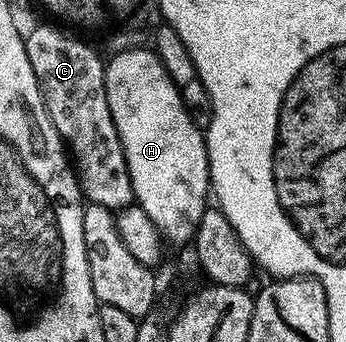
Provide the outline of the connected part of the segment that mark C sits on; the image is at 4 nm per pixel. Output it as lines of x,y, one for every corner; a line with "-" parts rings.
44,22
37,23
36,29
30,33
30,38
24,40
26,58
30,58
30,70
34,70
34,78
38,82
40,97
44,103
46,114
58,130
60,139
70,157
70,163
80,184
80,195
85,201
98,206
106,206
113,210
124,208
133,203
130,170
126,166
126,154
122,150
122,142
118,138
118,130
112,121
110,106
106,103
106,78
104,77
105,61
88,44
75,40
63,32
65,29
51,28

